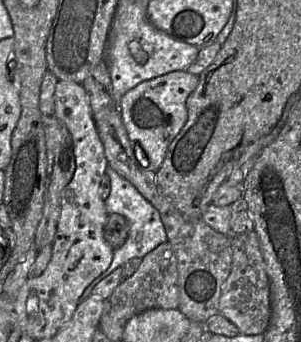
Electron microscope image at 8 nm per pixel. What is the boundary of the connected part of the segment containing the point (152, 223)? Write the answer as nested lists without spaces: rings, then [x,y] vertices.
[[[108,166],[106,174],[111,184],[110,194],[105,200],[107,212],[108,214],[116,213],[123,215],[129,221],[130,231],[125,243],[120,248],[114,250],[112,262],[109,268],[99,278],[99,282],[115,269],[123,267],[128,260],[132,258],[142,259],[158,245],[168,241],[159,211],[140,194],[132,183],[123,178],[114,169]]]

